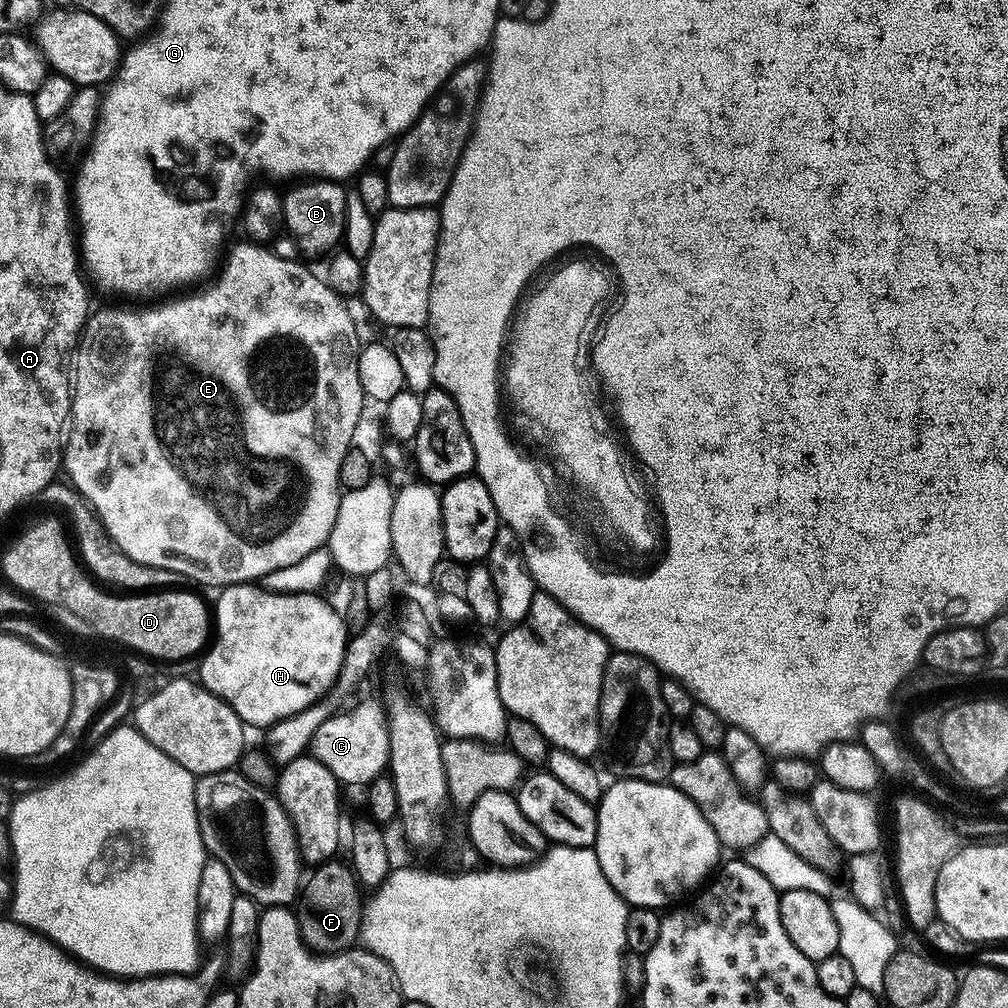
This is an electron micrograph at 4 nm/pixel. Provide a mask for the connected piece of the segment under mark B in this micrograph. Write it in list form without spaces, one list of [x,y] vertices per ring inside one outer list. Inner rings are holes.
[[[316,178],[311,182],[300,182],[292,187],[296,186],[297,188],[283,193],[284,226],[287,235],[292,235],[293,242],[308,256],[320,256],[328,251],[331,253],[337,247],[335,244],[339,245],[345,239],[344,227],[347,222],[345,185],[335,180]]]

